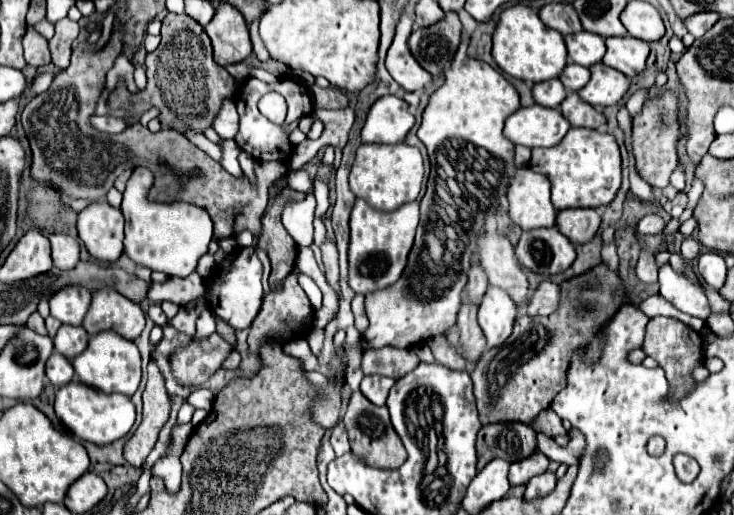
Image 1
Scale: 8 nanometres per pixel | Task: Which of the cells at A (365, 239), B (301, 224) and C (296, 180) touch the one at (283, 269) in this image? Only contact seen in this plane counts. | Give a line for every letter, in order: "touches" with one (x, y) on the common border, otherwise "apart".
A: apart
B: touches (289, 233)
C: touches (294, 189)

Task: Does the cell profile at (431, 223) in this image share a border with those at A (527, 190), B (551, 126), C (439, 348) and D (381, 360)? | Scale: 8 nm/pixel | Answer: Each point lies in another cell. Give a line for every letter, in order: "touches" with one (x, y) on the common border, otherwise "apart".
A: touches (510, 181)
B: touches (504, 125)
C: touches (435, 336)
D: touches (389, 345)

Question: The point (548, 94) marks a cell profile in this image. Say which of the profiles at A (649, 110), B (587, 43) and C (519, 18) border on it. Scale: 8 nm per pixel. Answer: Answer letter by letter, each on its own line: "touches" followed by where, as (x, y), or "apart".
A: apart
B: apart
C: touches (546, 79)

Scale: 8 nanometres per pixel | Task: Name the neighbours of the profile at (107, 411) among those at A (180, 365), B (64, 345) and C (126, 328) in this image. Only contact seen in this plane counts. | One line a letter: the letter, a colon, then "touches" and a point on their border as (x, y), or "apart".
A: apart
B: apart
C: apart

